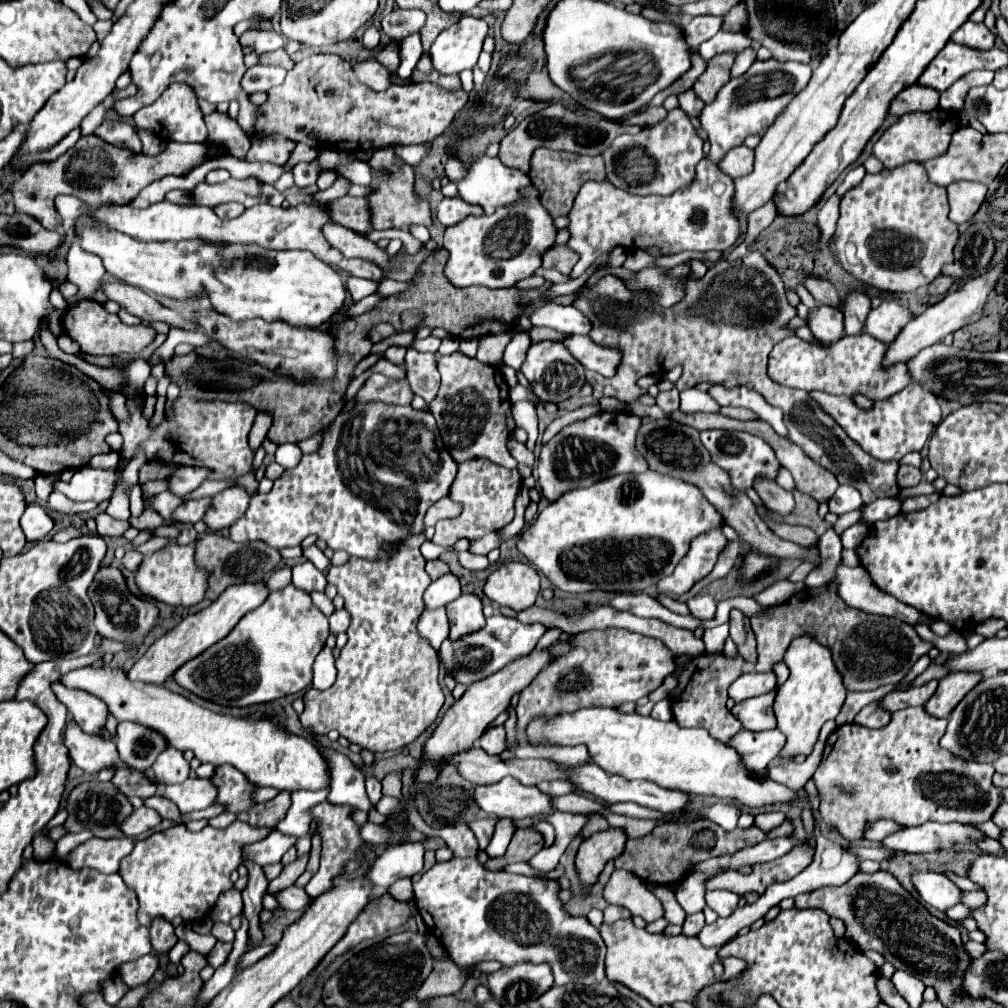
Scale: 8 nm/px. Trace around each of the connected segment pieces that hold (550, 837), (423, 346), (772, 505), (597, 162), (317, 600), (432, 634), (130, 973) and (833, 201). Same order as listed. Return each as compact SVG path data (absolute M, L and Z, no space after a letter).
M539 822L539 824L535 824L535 828L543 834L543 838L546 840L546 846L544 846L544 848L549 848L549 846L555 844L555 832L553 832L553 826L551 826L551 824Z
M437 336L415 340L415 348L419 352L437 352L439 350L439 344L441 344L441 338L437 338Z
M757 480L755 482L755 492L759 494L759 498L765 502L765 506L771 512L787 516L795 508L793 494L787 492L787 490L783 490L783 488L779 488L777 482L773 482L773 480Z
M537 148L531 164L531 180L541 194L541 204L553 218L567 216L571 212L573 200L587 180L605 180L605 164L601 156L579 156L573 152L553 152L547 148Z
M311 592L311 598L313 598L313 604L325 614L325 616L331 616L331 612L335 610L333 602L325 596L325 592Z
M445 608L439 610L425 610L419 618L419 636L431 644L431 648L437 648L443 644L443 640L449 636L449 620L445 616Z
M155 952L141 956L139 960L133 960L131 964L121 964L119 972L115 972L115 976L119 976L129 988L135 988L139 984L143 984L145 980L151 980L155 970L157 970L157 962L159 956Z
M833 194L823 208L819 210L819 228L821 228L821 242L829 242L833 232L835 232L835 224L839 218L839 196Z

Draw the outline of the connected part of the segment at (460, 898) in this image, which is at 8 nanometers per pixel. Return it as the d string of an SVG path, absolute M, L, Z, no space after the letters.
M451 858L449 862L435 864L417 882L413 882L417 910L427 924L427 930L441 940L447 954L457 966L469 966L485 960L497 960L505 966L517 962L547 962L555 976L555 986L563 984L583 984L591 986L605 978L605 944L595 926L587 918L573 918L563 910L557 898L559 884L555 880L541 882L539 878L529 878L521 874L491 872L485 870L475 858Z

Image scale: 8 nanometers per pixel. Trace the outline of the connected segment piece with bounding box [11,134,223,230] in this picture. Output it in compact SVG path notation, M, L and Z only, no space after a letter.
M83 136L77 144L61 154L53 162L41 162L27 168L27 172L11 184L11 194L15 198L17 212L31 214L37 218L47 230L59 230L61 218L55 214L53 198L59 194L73 194L85 200L89 206L99 208L101 204L129 204L141 188L149 186L163 176L187 176L193 168L201 166L205 160L213 156L221 156L223 152L211 152L209 142L203 144L169 142L167 148L156 156L135 153L111 146L97 136Z

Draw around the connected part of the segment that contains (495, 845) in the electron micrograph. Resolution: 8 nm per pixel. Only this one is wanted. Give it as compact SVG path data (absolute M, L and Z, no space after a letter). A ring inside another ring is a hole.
M501 818L499 824L495 826L493 838L491 838L489 846L487 846L487 854L489 854L491 858L503 856L516 830L514 820L511 820L511 818Z

